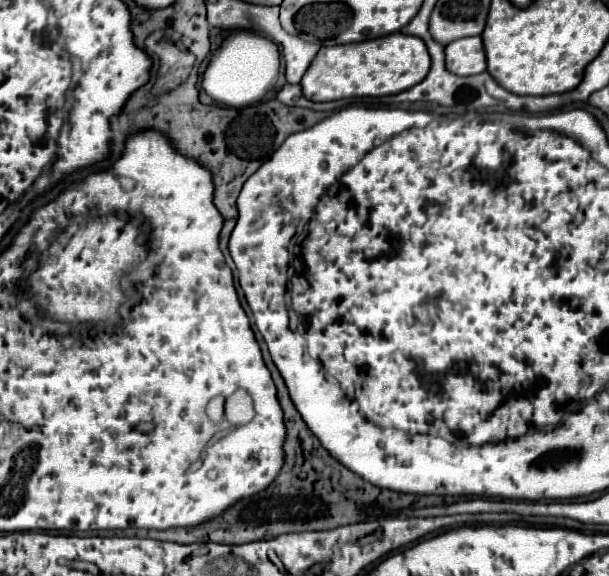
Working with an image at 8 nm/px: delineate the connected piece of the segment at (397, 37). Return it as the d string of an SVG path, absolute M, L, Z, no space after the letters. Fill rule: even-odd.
M394 33L378 39L322 47L310 65L310 71L300 81L302 93L310 101L338 101L348 97L384 97L402 93L418 85L430 69L430 55L422 39Z

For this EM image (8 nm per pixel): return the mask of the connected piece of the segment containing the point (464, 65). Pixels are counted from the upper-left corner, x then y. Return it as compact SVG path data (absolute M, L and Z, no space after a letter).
M480 37L456 39L446 45L446 67L454 75L478 75L486 71L486 53Z

